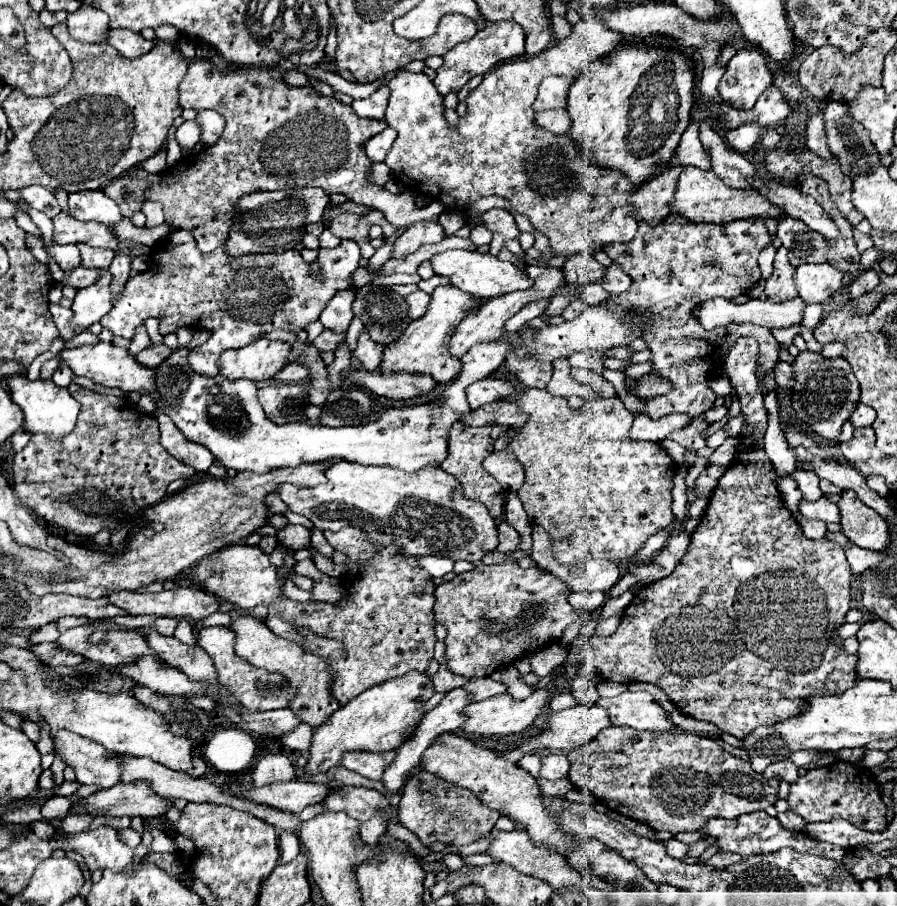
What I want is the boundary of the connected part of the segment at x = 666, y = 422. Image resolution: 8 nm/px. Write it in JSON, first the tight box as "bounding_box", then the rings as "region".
{"bounding_box":[630,414,690,442],"region":[[[648,414],[634,416],[634,424],[630,428],[632,440],[650,440],[650,442],[662,442],[670,432],[684,428],[690,422],[688,416],[680,414],[668,414],[664,418],[652,420]]]}

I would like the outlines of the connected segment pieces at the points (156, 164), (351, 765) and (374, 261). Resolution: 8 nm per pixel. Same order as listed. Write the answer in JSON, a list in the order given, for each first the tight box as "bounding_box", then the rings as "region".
[{"bounding_box":[140,150,166,174],"region":[[[166,150],[156,152],[154,156],[150,156],[148,160],[144,160],[144,164],[140,164],[148,174],[160,174],[166,170]]]},{"bounding_box":[342,750,392,780],"region":[[[392,750],[388,752],[344,752],[342,766],[370,780],[380,780],[380,772],[384,764],[388,764],[388,760],[392,760]]]},{"bounding_box":[370,242,394,270],"region":[[[384,242],[378,250],[376,250],[376,254],[370,258],[370,268],[374,270],[378,270],[386,260],[390,260],[392,258],[392,250],[394,250],[394,246],[392,244],[388,244],[388,242]]]}]

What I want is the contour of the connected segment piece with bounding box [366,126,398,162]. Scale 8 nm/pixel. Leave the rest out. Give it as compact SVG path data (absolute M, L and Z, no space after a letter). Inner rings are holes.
M388 126L384 132L380 132L378 136L372 136L372 140L368 140L366 144L366 154L372 162L384 162L388 150L392 148L394 140L396 140L396 132Z

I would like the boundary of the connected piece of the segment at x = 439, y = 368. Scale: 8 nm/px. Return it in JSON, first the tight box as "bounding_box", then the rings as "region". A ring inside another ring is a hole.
{"bounding_box":[380,286,480,384],"region":[[[438,286],[432,294],[428,312],[412,322],[412,328],[408,328],[408,332],[404,332],[404,336],[396,342],[390,344],[388,348],[384,348],[384,360],[380,370],[382,372],[412,372],[412,374],[428,374],[432,376],[436,382],[444,384],[452,378],[456,378],[462,370],[462,360],[458,356],[450,354],[450,336],[456,332],[456,326],[470,314],[476,314],[480,310],[478,304],[478,296],[472,296],[460,288],[454,286]]]}

